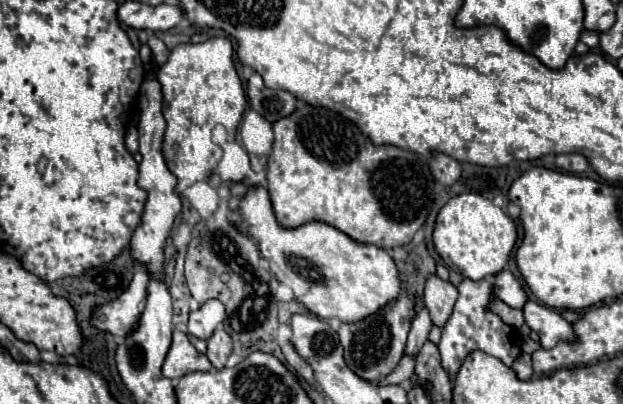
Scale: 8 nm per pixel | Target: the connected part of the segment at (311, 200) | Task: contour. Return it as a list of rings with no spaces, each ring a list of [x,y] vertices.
[[[310,104],[294,110],[288,118],[276,120],[274,134],[266,178],[274,214],[284,228],[320,220],[342,230],[352,240],[392,248],[408,244],[424,224],[434,200],[434,178],[428,164],[418,160],[416,154],[406,154],[396,146],[374,146],[356,124],[344,120],[340,114]]]

